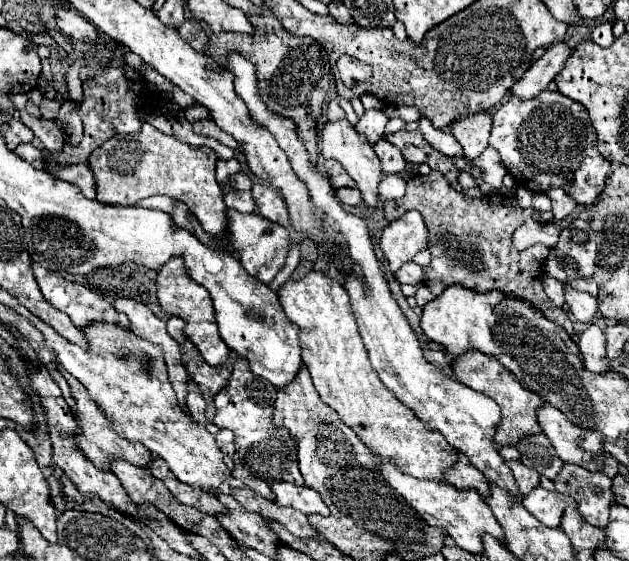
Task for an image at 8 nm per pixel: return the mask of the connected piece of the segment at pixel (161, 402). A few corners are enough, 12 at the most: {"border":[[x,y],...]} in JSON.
{"border":[[31,316],[113,430],[179,482],[229,494],[293,536],[305,514],[233,480],[213,434],[179,408],[159,346],[115,324],[89,350]]}

